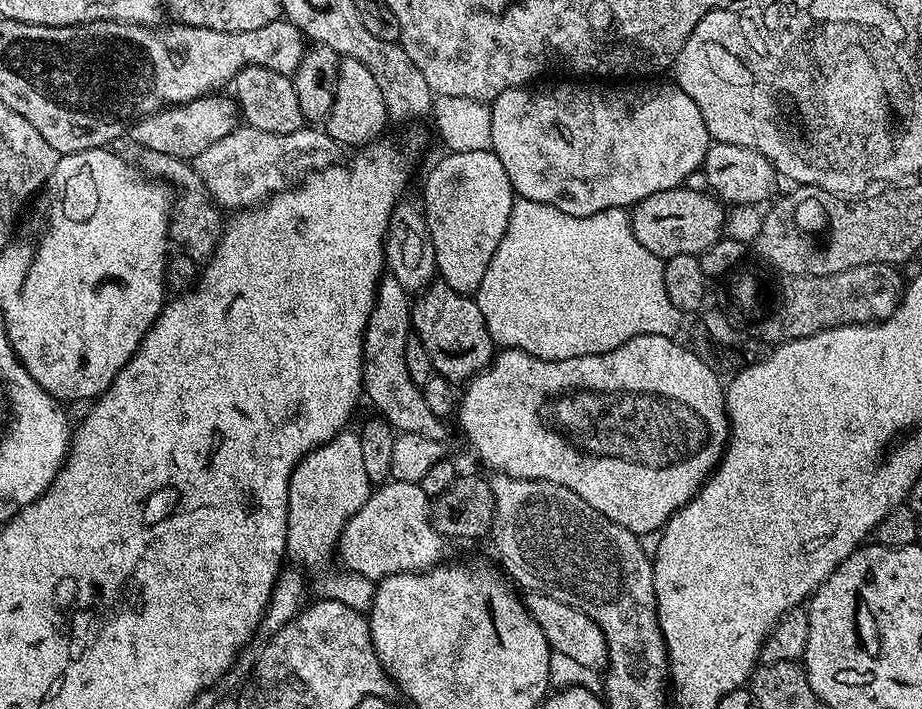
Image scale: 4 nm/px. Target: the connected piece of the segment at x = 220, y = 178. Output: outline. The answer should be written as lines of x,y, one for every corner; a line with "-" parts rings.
241,126
226,134
222,142
214,142
214,146
202,150
195,158
194,167
213,204
224,210
243,210
259,205
269,194
281,191
305,170
327,165
332,158
328,156
336,151
336,141
316,126
305,126
290,134
266,134
266,130

